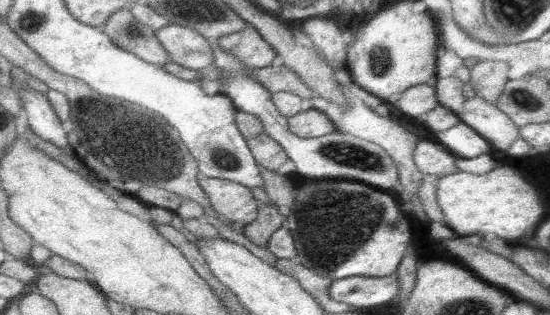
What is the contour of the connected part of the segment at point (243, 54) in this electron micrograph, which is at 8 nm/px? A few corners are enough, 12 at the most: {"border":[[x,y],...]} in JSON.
{"border":[[250,25],[216,45],[250,69],[270,67],[276,49]]}

